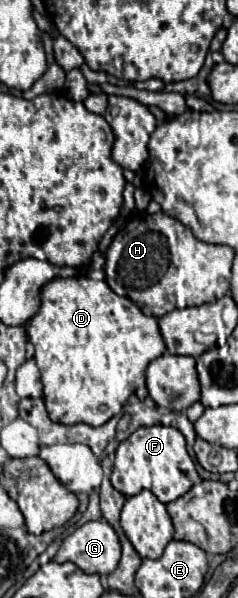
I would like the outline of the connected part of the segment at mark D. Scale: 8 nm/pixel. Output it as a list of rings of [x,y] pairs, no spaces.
[[[80,274],[80,276],[74,276],[74,278],[56,278],[52,282],[48,282],[46,286],[40,288],[40,308],[38,312],[28,320],[26,324],[26,334],[28,334],[28,340],[34,344],[34,360],[36,360],[36,366],[42,374],[42,384],[44,384],[44,404],[48,408],[48,414],[54,422],[60,422],[60,424],[90,424],[90,426],[102,426],[106,424],[110,418],[114,418],[116,414],[122,412],[122,406],[126,404],[128,396],[134,393],[140,387],[146,387],[146,368],[148,364],[162,356],[166,352],[166,346],[164,346],[164,340],[162,340],[162,334],[160,334],[160,328],[158,328],[158,320],[154,316],[146,316],[144,312],[140,312],[140,308],[128,300],[128,298],[122,298],[122,296],[116,296],[116,292],[112,292],[112,288],[108,288],[108,284],[104,280],[92,280],[90,276],[86,274]]]

